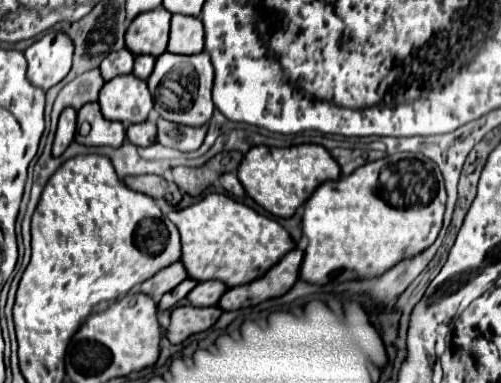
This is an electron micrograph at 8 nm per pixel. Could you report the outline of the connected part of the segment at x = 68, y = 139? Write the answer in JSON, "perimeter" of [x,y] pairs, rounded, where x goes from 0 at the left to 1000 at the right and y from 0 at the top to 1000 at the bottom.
{"perimeter":[[[132,282],[120,298],[120,319],[116,319],[116,339],[108,355],[108,376],[104,376],[104,407],[120,407],[148,366],[152,350],[152,292],[144,282]]]}

